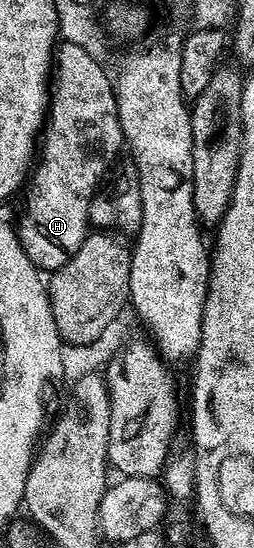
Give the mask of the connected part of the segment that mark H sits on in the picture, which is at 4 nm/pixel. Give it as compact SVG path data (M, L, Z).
M64 41L54 54L54 80L50 85L46 128L42 133L38 160L27 186L29 189L28 198L24 201L24 214L21 217L19 214L18 217L20 242L26 255L41 271L62 268L76 254L78 247L82 247L84 238L90 232L90 203L101 188L102 182L109 176L108 168L115 163L120 148L123 150L126 145L120 112L116 106L114 81L111 76L108 78L108 73L102 66L104 65L99 60L89 55L87 49L72 42Z

